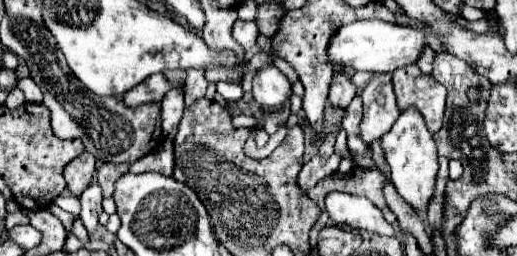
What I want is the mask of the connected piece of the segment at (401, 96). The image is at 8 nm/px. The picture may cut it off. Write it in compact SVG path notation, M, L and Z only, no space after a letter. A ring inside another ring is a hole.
M416 64L392 72L392 82L394 82L398 110L404 112L410 106L418 108L426 120L428 130L432 134L438 132L446 108L446 88L438 84L434 78L424 80Z

